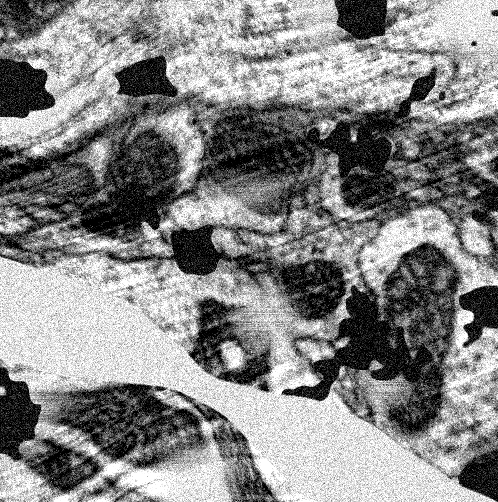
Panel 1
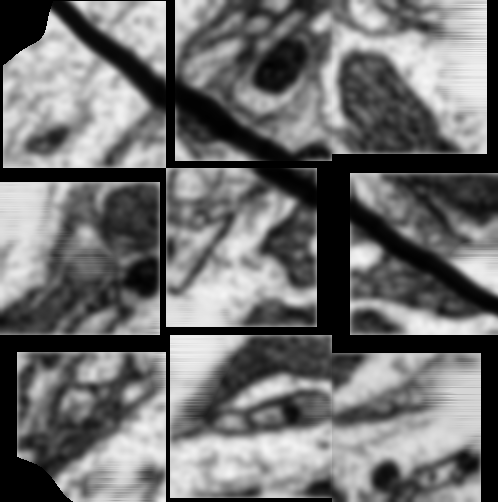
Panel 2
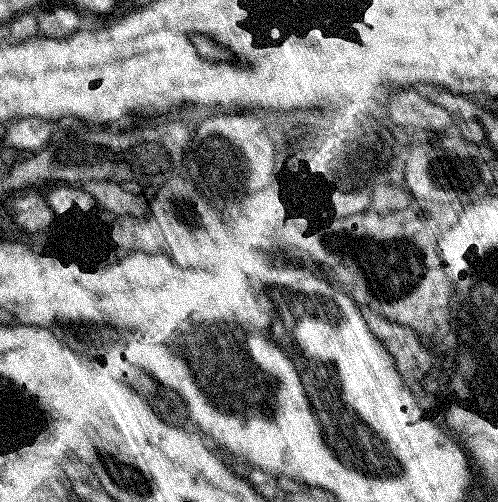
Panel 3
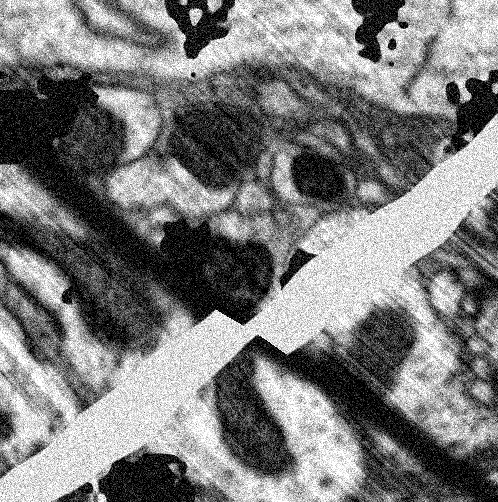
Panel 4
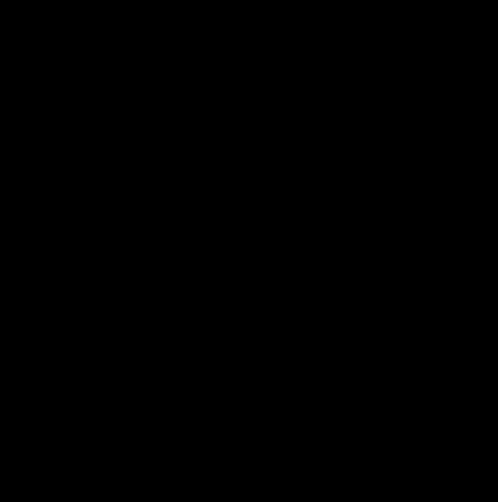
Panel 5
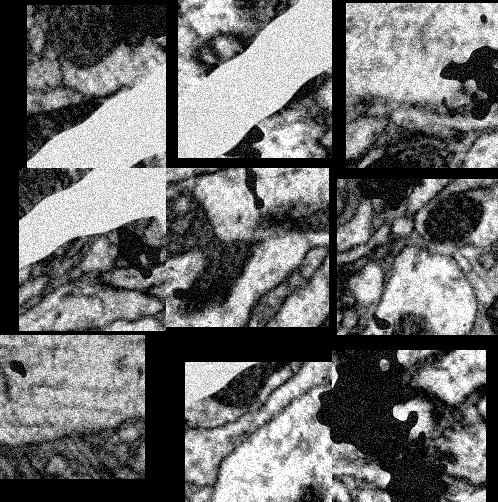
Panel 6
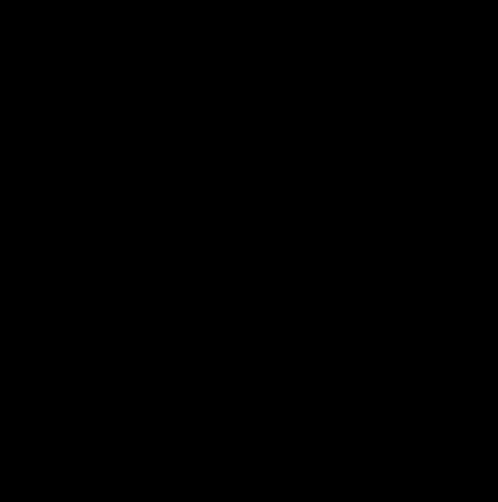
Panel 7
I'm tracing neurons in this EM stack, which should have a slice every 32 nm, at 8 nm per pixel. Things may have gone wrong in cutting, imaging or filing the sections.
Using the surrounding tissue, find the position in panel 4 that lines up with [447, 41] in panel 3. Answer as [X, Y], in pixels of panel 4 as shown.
[317, 28]

